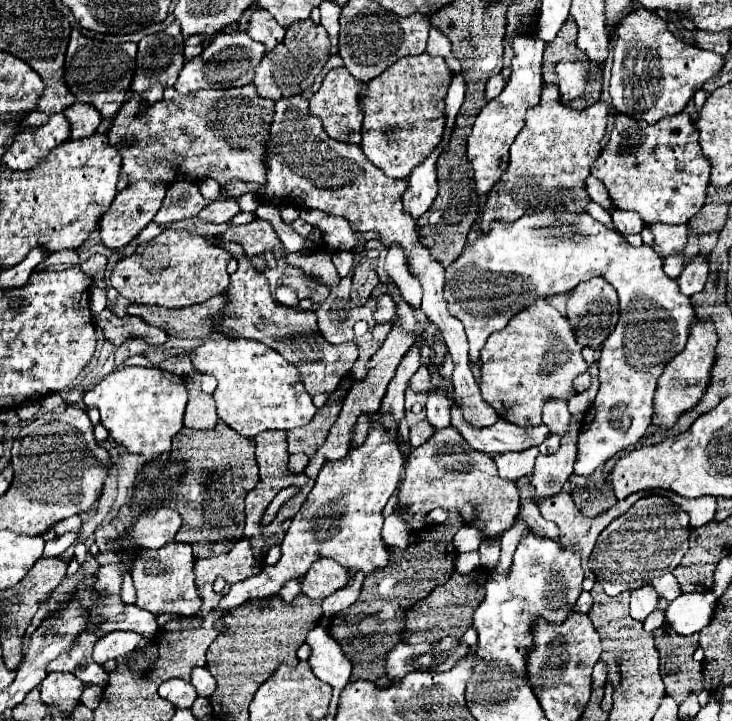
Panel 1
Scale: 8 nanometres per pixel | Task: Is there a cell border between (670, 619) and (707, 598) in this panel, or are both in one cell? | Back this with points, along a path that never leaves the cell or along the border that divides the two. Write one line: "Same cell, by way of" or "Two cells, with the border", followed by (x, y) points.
Same cell, by way of (689, 614)

